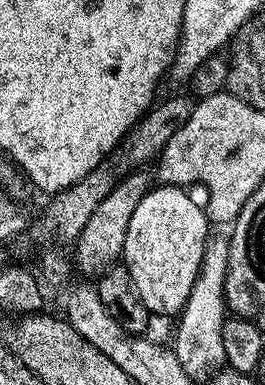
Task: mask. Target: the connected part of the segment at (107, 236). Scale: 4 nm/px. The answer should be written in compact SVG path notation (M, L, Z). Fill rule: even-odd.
M131 169L126 172L127 176L120 178L116 182L115 187L104 197L101 205L97 205L97 209L93 209L93 217L89 217L89 221L85 221L85 229L81 229L79 238L73 244L75 250L75 259L73 258L73 267L76 272L80 271L80 276L98 277L103 272L116 266L122 260L123 246L125 245L125 233L129 233L129 217L133 217L133 209L137 209L137 205L141 205L141 197L145 197L153 186L153 175L147 169Z

